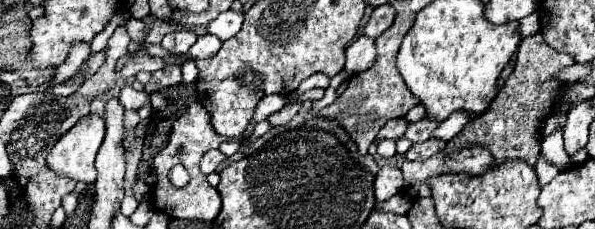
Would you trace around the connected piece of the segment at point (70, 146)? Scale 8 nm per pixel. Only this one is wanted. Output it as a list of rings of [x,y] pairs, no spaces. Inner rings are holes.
[[[87,116],[75,124],[57,146],[47,154],[47,166],[63,178],[91,184],[97,178],[93,166],[95,154],[105,134],[105,122],[99,116]]]

